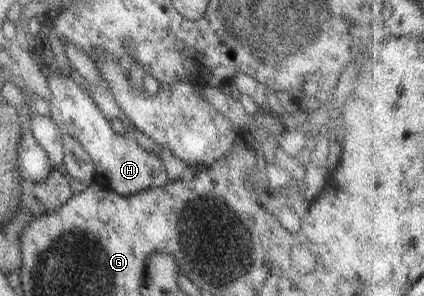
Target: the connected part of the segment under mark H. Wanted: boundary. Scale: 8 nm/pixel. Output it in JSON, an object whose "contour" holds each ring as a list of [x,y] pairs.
{"contour":[[[58,74],[46,77],[46,85],[50,90],[49,116],[56,123],[61,135],[65,134],[74,139],[87,153],[93,163],[93,169],[96,169],[96,173],[100,173],[104,179],[108,179],[114,193],[129,196],[148,188],[164,186],[170,181],[158,156],[145,151],[127,134],[115,133],[108,118],[104,118],[88,93],[72,82],[69,76]]]}

